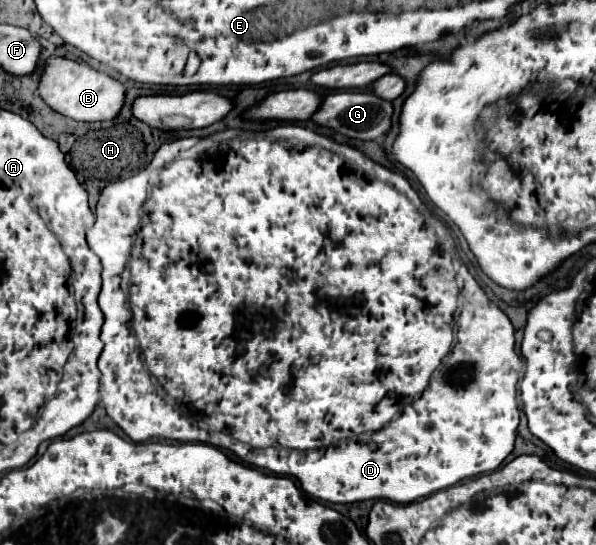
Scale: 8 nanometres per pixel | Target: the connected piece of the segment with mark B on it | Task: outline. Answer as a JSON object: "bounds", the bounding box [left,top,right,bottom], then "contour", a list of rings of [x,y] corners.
{"bounds":[38,56,126,122],"contour":[[[50,56],[44,64],[38,92],[52,110],[56,110],[72,120],[96,122],[96,120],[112,120],[118,116],[122,102],[124,102],[126,86],[122,86],[118,80],[110,78],[108,74],[90,68],[84,62],[68,60],[62,56]]]}

